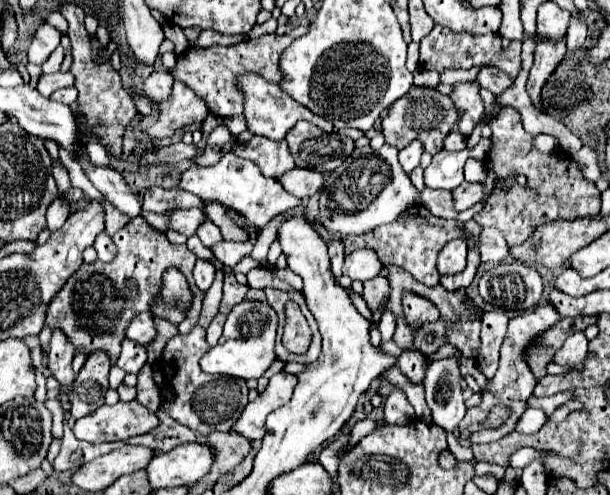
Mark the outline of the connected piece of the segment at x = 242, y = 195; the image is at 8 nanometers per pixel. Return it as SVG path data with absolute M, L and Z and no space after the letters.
M233 151L223 153L223 157L217 165L211 165L211 167L195 165L195 167L187 169L185 173L181 173L179 187L197 195L199 199L219 201L225 207L237 209L241 215L245 215L245 219L249 223L253 223L259 228L267 225L275 215L301 203L301 199L295 199L289 191L285 191L283 185L277 183L277 179L267 179L255 163L235 155Z

